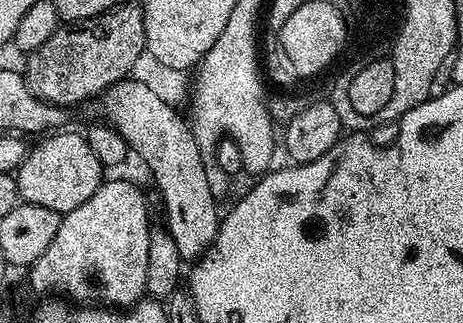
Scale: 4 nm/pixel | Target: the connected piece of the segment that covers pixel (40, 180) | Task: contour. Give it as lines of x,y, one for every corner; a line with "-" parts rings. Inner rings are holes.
60,130
55,134
48,134
36,149
29,151
16,169
16,185
20,191
21,201
25,204
46,206
46,210
66,213
74,210
74,206
82,206
94,190
104,183
106,169
101,164
98,154
90,150
87,139
76,132

